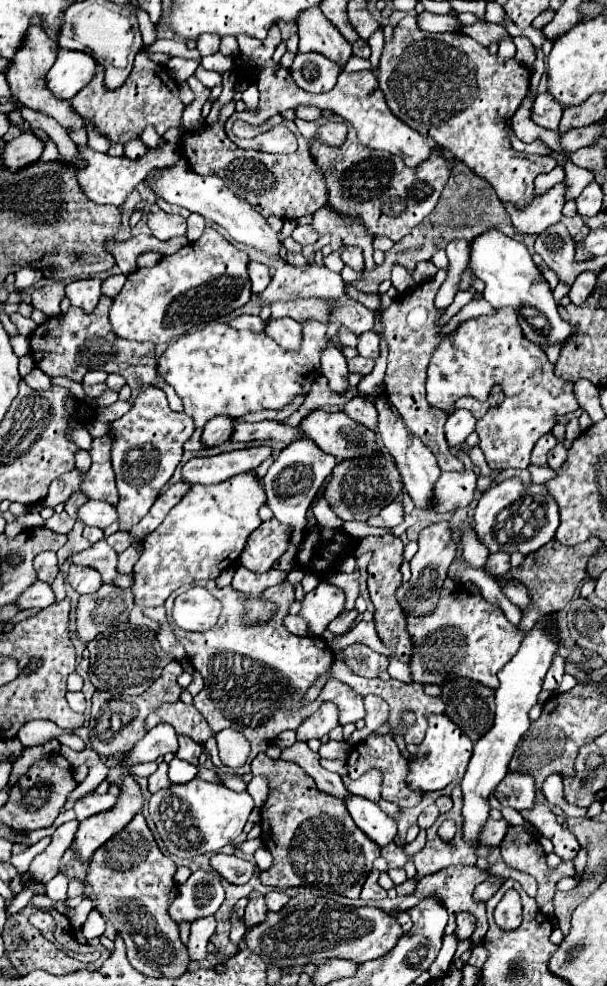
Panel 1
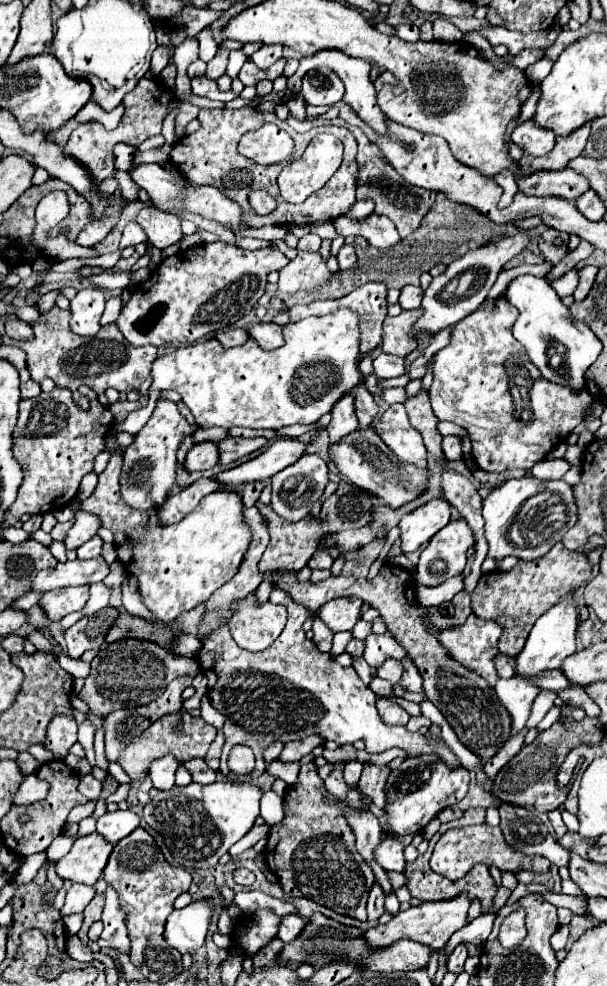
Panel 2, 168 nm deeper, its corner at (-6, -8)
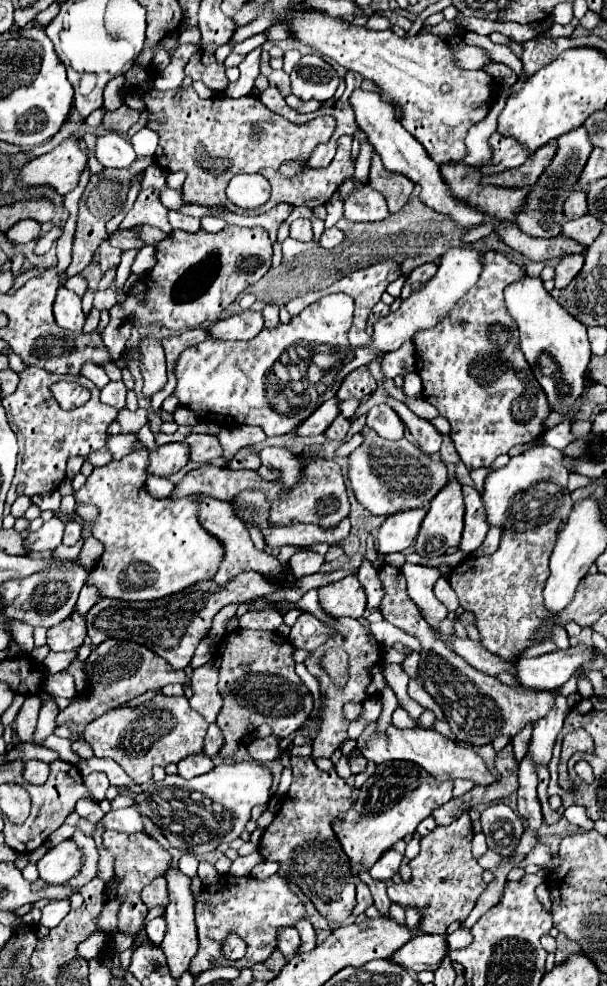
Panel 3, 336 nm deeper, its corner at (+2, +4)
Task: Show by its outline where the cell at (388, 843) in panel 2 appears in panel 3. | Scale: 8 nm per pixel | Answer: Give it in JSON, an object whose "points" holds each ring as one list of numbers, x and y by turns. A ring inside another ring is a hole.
{"points":[[388,850,388,852,370,868,370,876,372,876,374,880,388,882,388,880,392,880,394,874,398,872,400,862,402,862,402,856,400,856,396,850]]}

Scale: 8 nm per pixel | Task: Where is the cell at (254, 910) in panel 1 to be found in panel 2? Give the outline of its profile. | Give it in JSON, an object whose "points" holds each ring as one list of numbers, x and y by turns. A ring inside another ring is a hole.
{"points":[[278,936,272,938,272,942,268,942,268,946,266,946,264,950,260,950,260,954,254,954,254,956,252,956,254,966,256,966,256,968,260,968,260,966,272,966,274,960,276,960,276,956,278,956,278,952,282,950,282,948,280,948,282,944,284,944,284,942,280,942]]}

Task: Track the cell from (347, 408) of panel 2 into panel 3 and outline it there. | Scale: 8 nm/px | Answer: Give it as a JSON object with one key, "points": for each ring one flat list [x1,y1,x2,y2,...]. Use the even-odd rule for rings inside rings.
{"points":[[338,416,336,422,332,422,332,426,324,434,326,434,326,438,342,444,344,438,346,438,346,434,348,434,348,430,350,430,350,422,344,416]]}

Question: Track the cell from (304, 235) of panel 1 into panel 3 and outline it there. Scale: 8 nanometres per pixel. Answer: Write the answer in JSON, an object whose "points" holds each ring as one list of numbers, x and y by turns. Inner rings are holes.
{"points":[[294,220,290,224,290,236,296,238,296,240,302,240,302,242,310,242,312,240,312,226,310,226,310,220]]}

